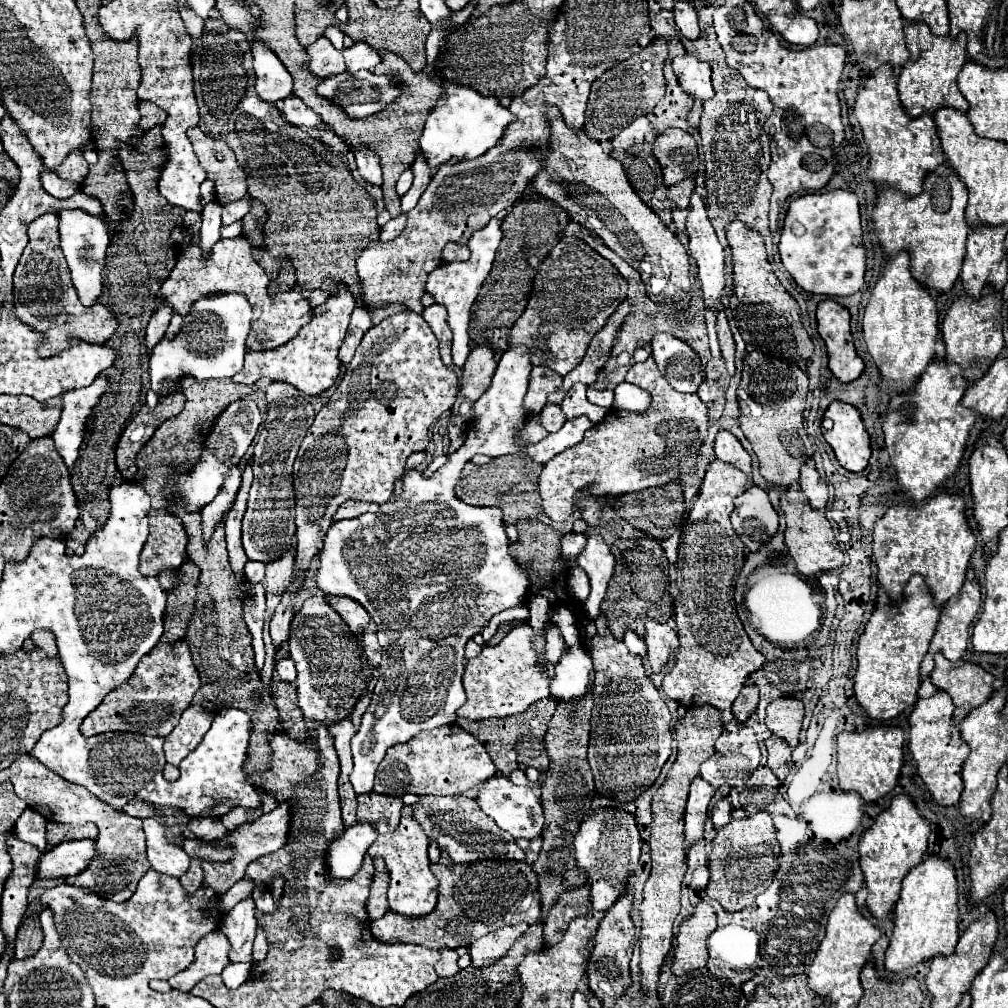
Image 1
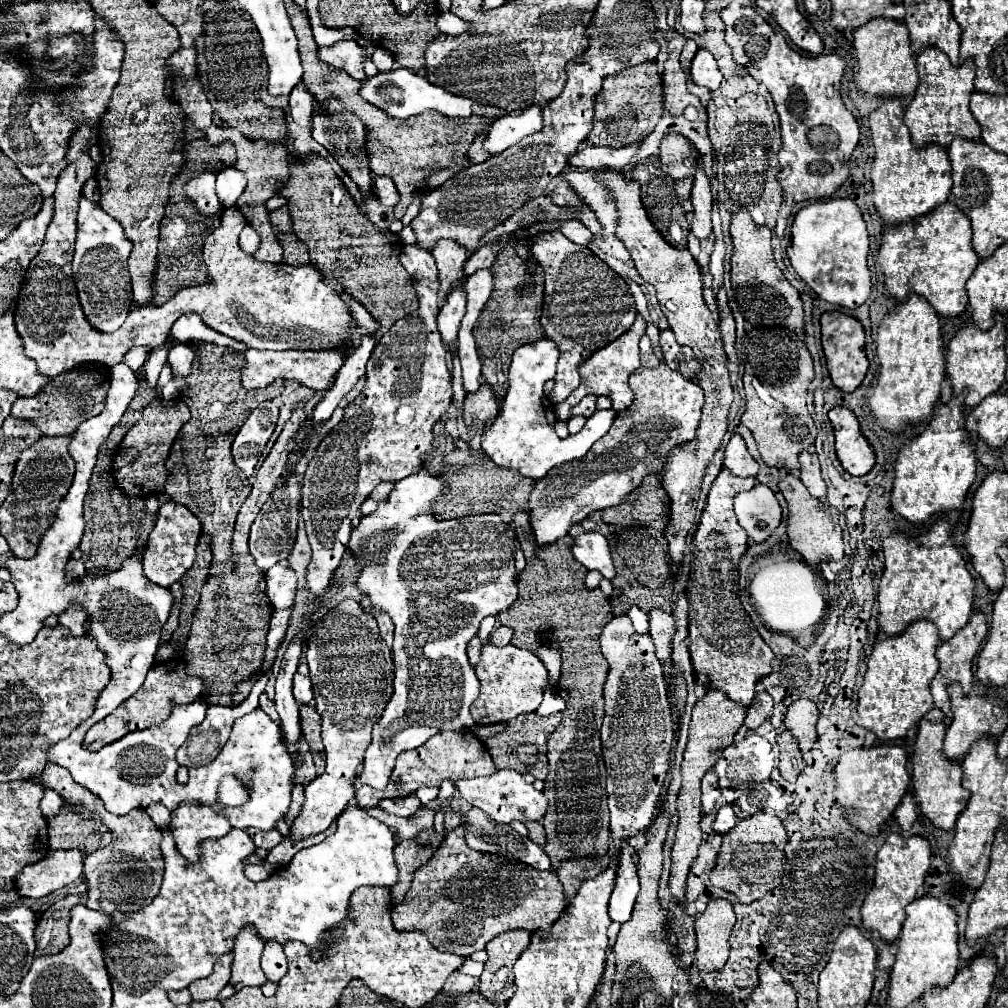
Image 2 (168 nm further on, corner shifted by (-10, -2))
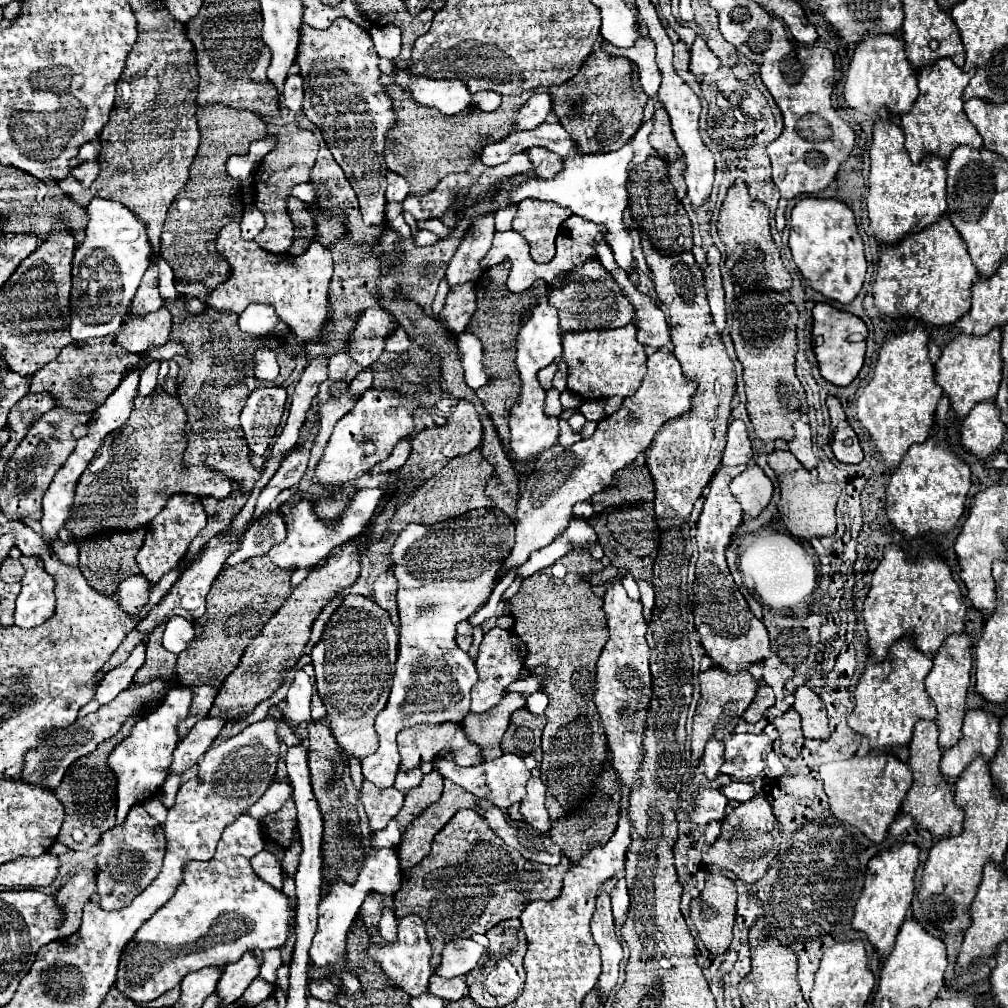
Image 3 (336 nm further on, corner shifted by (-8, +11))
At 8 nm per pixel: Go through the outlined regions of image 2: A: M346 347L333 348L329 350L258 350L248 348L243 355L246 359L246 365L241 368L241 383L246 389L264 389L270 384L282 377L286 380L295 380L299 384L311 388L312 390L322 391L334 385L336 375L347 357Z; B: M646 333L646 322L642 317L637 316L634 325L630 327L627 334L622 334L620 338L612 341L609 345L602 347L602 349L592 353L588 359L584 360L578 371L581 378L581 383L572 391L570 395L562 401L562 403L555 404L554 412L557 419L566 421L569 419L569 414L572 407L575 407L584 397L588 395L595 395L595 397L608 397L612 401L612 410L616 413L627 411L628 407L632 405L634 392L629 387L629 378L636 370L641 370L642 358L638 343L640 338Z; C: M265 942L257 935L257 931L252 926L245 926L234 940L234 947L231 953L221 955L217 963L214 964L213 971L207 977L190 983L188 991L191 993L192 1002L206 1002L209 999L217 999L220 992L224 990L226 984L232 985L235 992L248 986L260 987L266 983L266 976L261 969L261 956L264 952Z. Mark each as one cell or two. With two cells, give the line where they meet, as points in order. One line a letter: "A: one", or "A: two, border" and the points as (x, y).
A: one
B: one
C: two, border (231, 952), (232, 960), (229, 983)

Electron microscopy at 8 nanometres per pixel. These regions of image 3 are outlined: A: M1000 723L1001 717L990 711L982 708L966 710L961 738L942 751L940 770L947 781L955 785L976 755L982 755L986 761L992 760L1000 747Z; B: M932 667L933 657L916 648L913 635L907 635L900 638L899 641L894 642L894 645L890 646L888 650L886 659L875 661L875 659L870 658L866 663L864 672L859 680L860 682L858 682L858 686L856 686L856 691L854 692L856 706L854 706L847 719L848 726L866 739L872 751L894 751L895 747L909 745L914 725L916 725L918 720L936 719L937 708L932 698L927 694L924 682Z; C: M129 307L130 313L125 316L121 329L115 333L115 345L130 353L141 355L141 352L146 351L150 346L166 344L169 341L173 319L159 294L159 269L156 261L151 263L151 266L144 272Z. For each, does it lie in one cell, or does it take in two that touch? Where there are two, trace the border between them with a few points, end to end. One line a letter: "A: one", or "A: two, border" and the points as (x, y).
A: one
B: one
C: two, border (164, 305), (142, 315), (130, 313)

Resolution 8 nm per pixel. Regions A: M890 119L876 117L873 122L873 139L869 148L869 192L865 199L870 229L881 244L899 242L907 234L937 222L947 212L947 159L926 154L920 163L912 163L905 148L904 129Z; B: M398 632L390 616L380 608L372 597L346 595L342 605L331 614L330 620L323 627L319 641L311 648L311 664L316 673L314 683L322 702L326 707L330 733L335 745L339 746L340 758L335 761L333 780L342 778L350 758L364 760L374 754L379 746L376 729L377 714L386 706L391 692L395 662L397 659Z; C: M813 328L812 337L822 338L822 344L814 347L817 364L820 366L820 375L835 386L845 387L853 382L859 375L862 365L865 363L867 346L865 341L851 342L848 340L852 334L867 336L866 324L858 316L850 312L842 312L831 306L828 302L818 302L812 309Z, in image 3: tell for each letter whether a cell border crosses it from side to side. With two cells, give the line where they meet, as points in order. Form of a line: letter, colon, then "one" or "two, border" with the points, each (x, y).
A: one
B: one
C: one

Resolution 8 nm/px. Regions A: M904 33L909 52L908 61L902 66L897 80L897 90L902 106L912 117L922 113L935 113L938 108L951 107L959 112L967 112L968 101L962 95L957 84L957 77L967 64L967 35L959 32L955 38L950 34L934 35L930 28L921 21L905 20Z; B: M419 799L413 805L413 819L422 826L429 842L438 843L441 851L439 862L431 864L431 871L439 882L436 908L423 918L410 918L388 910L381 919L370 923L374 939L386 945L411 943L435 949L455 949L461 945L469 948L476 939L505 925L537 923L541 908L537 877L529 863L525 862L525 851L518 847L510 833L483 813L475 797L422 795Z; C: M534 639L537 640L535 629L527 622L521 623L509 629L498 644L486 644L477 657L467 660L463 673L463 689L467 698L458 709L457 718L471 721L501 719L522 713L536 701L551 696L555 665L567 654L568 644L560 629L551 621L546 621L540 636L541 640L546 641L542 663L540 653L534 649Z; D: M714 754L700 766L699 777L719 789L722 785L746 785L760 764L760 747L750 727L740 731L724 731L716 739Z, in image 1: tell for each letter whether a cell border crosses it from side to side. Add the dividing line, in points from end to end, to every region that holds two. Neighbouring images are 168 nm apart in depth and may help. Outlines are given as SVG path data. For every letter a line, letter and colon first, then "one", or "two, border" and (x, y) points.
A: one
B: two, border (441, 854), (444, 853), (456, 864), (463, 864), (478, 859), (524, 860)
C: one
D: one

